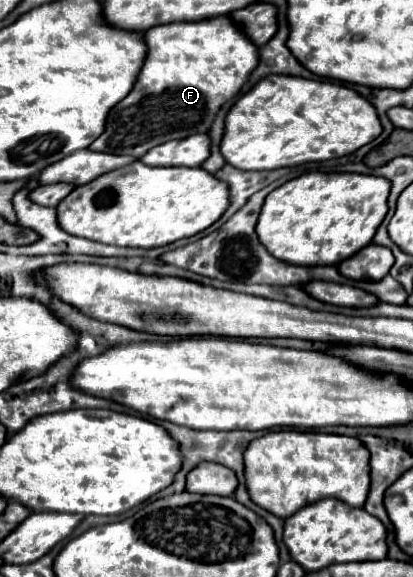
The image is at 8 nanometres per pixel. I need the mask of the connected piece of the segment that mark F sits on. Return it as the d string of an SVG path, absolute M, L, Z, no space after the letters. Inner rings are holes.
M211 17L209 21L159 25L145 31L143 39L147 45L147 55L139 71L139 77L131 93L111 109L105 131L89 145L91 151L129 155L141 159L149 149L161 143L185 139L195 133L207 133L219 107L239 93L249 73L257 67L257 47L233 25L229 17Z

